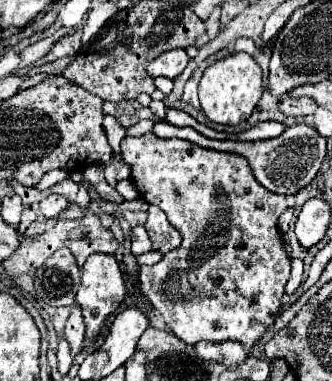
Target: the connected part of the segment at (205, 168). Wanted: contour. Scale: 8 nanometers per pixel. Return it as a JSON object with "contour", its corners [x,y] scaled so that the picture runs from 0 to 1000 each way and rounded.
{"contour":[[[437,349],[425,360],[377,360],[364,407],[395,433],[395,465],[419,512],[443,533],[491,543],[515,591],[557,591],[557,659],[539,648],[473,696],[419,701],[431,774],[497,837],[503,858],[569,906],[599,895],[720,895],[744,927],[774,921],[780,895],[828,848],[870,732],[870,669],[834,606],[834,575],[864,554],[864,517],[786,491],[732,407],[611,391],[575,370],[479,365],[467,349]]]}

